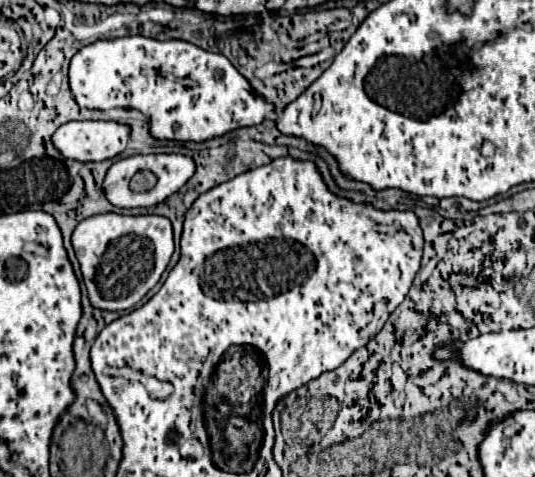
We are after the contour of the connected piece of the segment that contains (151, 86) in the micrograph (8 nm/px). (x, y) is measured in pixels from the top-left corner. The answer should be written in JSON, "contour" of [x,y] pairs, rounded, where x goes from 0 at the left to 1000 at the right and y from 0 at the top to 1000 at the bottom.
{"contour":[[[252,73],[207,86],[178,86],[140,111],[129,140],[129,178],[140,212],[163,229],[207,229],[237,224],[267,233],[282,249],[282,283],[290,291],[331,296],[387,296],[394,287],[421,283],[447,266],[484,262],[514,224],[488,199],[480,199],[465,170],[432,136],[413,111],[391,111],[353,86],[316,82],[293,86],[282,78]]]}

